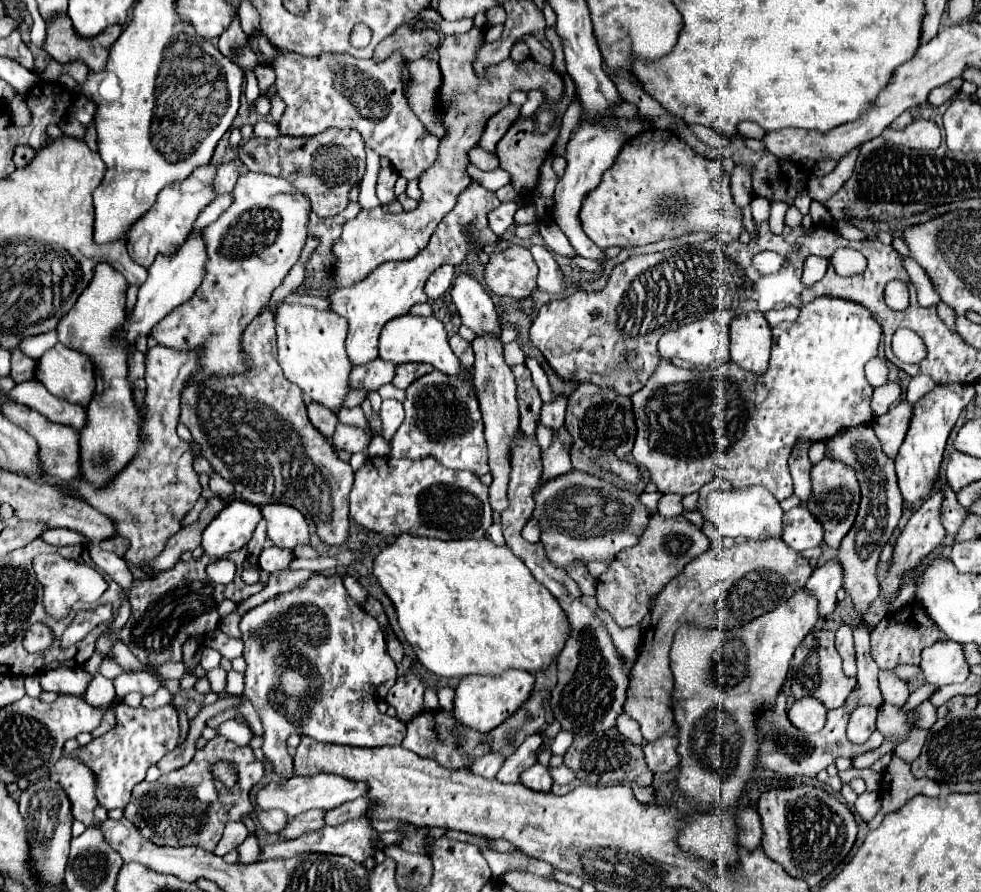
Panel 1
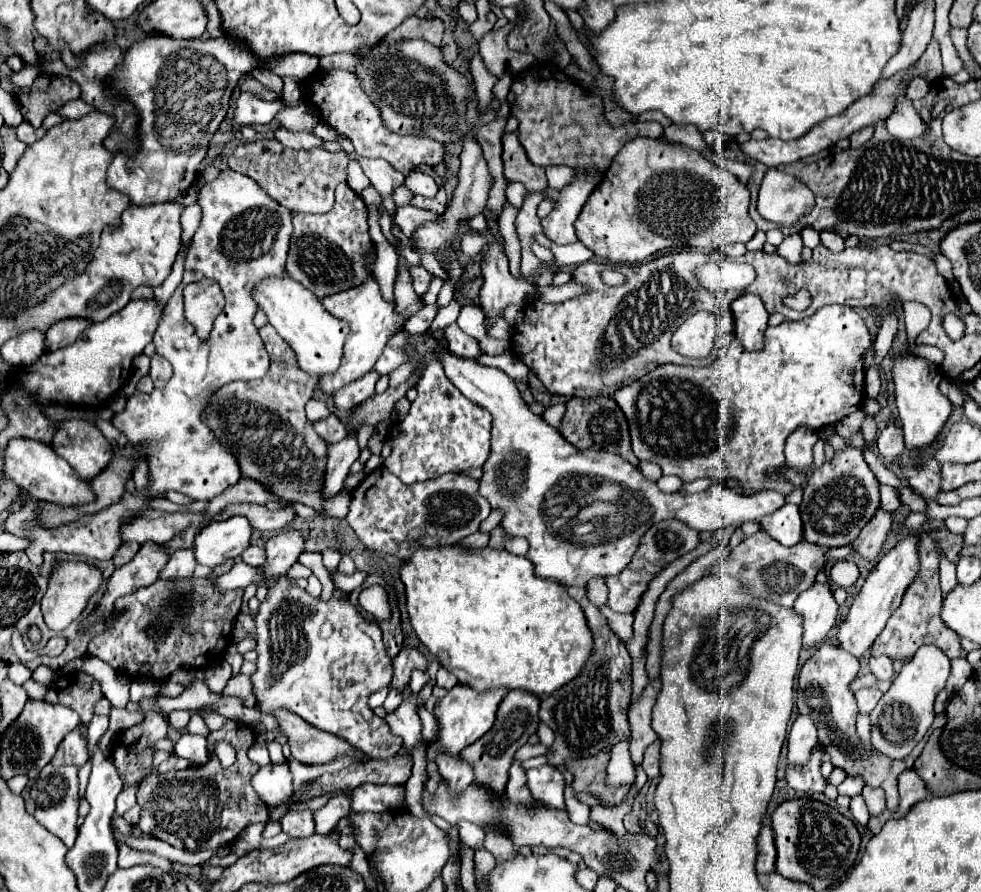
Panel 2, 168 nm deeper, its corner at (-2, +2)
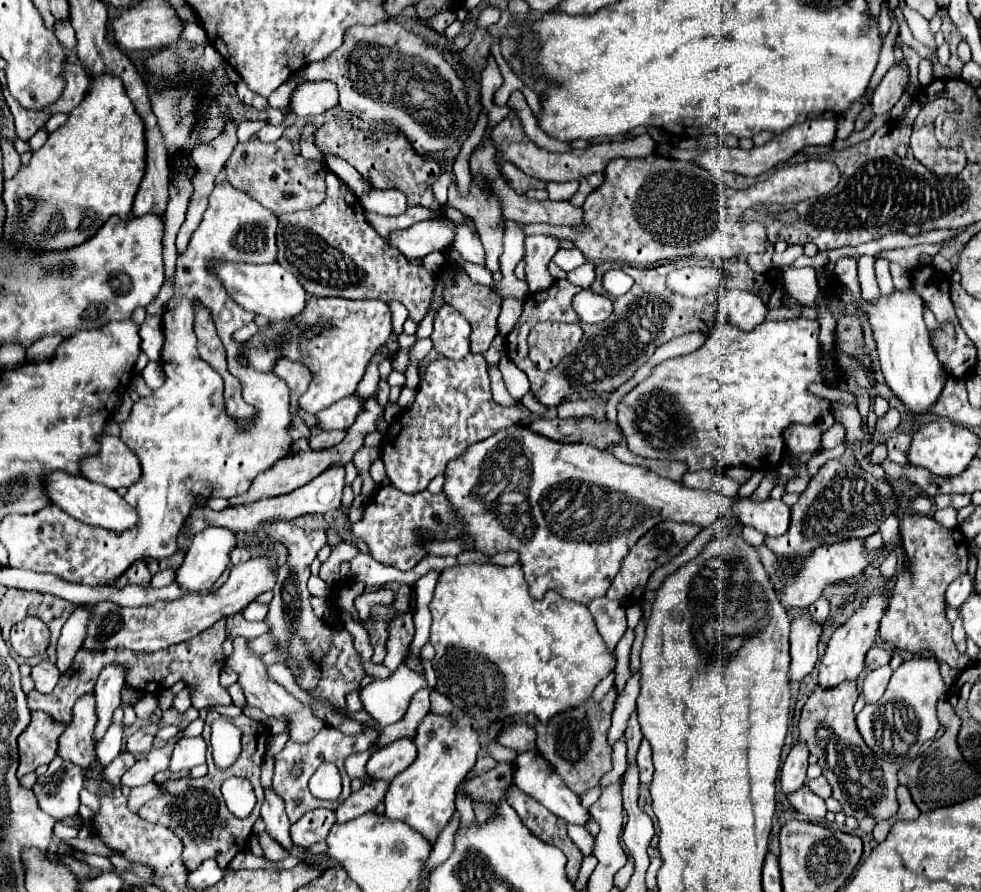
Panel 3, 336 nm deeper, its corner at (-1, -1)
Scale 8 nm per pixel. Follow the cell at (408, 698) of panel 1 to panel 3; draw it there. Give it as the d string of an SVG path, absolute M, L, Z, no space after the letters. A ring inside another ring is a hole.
M404 613L402 617L396 617L390 623L390 639L388 639L388 655L384 659L384 665L392 671L396 671L410 649L410 643L414 639L414 623L412 623L412 613Z

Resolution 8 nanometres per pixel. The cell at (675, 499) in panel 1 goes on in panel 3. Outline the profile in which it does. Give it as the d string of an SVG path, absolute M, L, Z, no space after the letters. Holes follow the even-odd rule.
M716 474L710 485L710 491L720 493L727 497L734 497L738 491L738 483L732 478L726 476L725 474Z

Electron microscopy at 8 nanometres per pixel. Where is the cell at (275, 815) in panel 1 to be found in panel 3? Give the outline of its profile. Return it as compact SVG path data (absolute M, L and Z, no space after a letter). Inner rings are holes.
M312 809L306 815L302 815L292 827L290 835L292 841L300 847L310 847L314 843L326 841L330 827L336 823L334 811L328 809Z

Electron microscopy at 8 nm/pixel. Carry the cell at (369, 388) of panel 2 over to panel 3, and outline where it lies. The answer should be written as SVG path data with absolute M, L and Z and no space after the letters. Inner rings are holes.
M348 395L346 399L340 399L338 403L326 407L326 411L320 411L318 413L318 425L324 429L324 431L330 431L330 429L346 429L350 427L356 417L360 415L360 411L364 409L364 401L358 399L356 395Z

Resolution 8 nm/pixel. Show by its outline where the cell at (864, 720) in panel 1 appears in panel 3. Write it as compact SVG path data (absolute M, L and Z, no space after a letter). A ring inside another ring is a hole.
M886 665L886 667L880 667L880 669L874 669L866 675L864 679L864 687L862 687L862 695L864 695L864 701L870 705L870 703L878 703L878 699L884 695L886 691L886 685L890 681L890 675L892 675L892 669Z

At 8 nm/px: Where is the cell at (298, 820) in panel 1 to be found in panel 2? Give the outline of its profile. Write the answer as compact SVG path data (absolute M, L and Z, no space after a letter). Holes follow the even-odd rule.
M333 796L321 810L315 812L315 824L319 834L327 834L333 830L333 826L345 818L351 810L351 798L349 796Z

